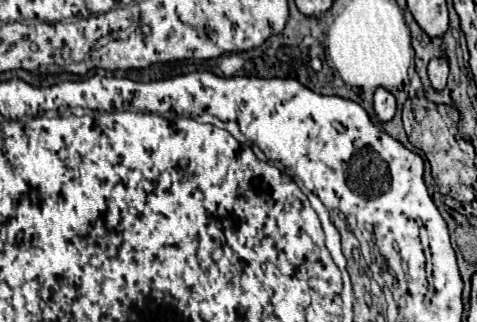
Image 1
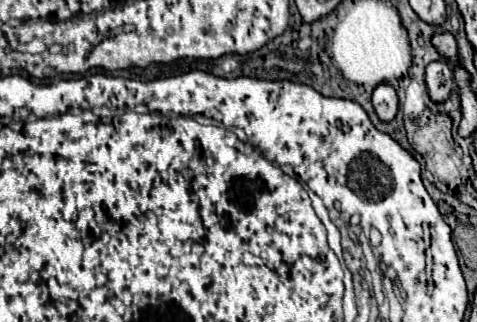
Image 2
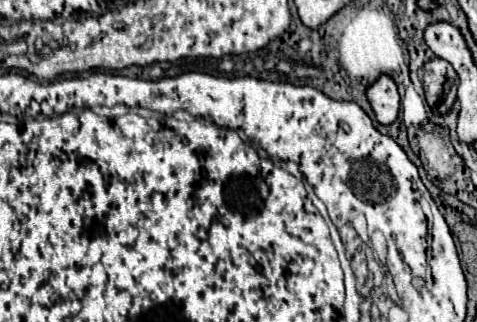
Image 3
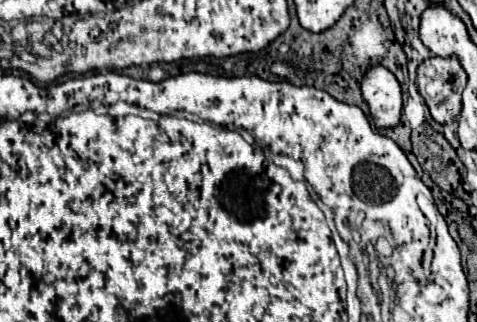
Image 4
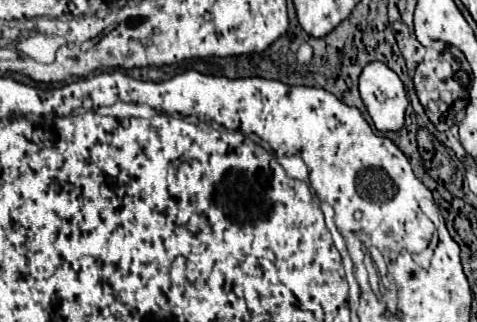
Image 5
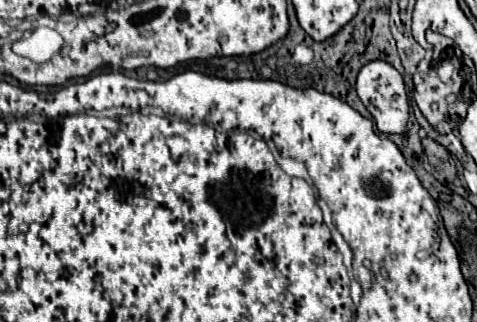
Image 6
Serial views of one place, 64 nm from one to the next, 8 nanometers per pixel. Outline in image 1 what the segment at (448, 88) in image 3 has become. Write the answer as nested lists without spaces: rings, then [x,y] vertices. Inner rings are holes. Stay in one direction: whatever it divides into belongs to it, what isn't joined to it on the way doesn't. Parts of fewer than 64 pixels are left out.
[[[432,58],[428,64],[428,76],[436,90],[442,90],[446,86],[448,78],[448,60],[446,58]]]

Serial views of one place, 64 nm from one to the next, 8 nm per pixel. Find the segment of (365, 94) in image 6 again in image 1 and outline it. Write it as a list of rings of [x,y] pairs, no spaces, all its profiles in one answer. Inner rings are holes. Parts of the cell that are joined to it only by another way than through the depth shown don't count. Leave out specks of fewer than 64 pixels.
[[[378,88],[376,92],[374,92],[373,110],[380,123],[390,122],[396,114],[396,109],[396,99],[388,90]]]

